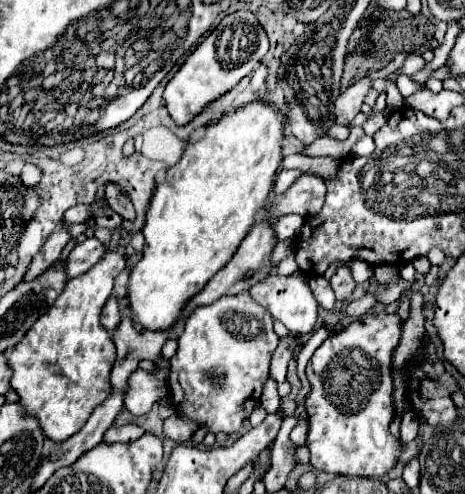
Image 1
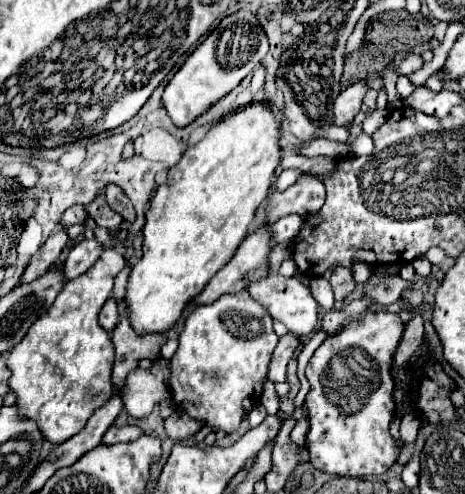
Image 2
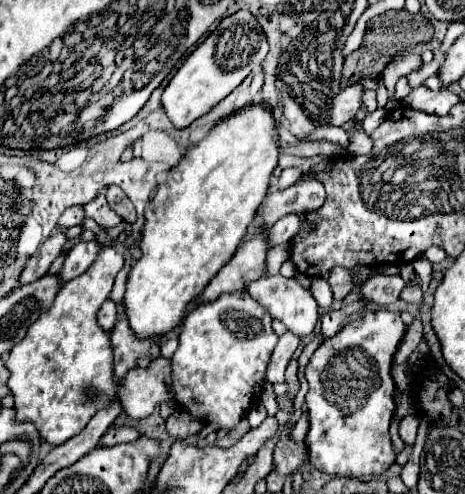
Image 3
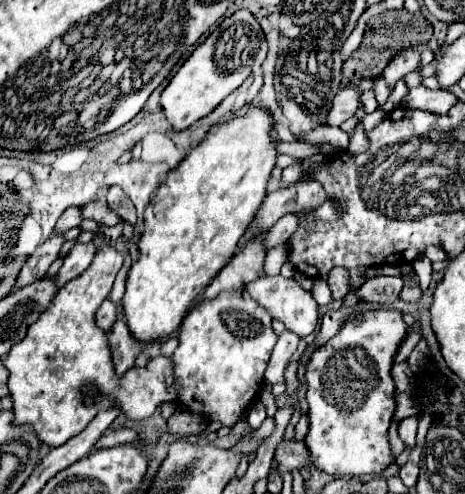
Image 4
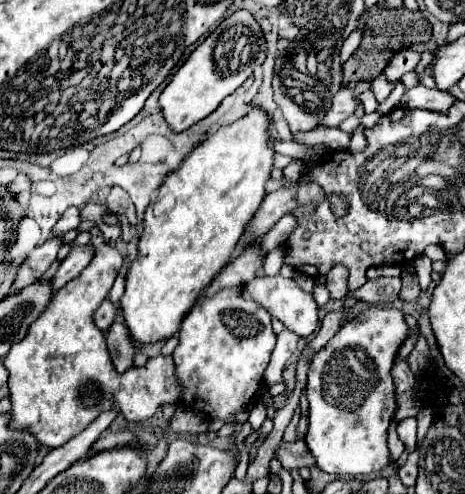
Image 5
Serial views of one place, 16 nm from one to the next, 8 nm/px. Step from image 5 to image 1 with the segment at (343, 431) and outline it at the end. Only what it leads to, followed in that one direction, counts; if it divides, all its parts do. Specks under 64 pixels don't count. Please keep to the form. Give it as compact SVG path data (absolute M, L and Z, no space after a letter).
M366 314L362 316L360 320L354 320L350 326L346 326L342 332L338 332L336 336L328 338L322 342L322 346L314 352L312 360L308 362L306 366L306 376L308 376L308 382L312 384L312 392L310 396L306 398L306 412L308 412L308 440L306 440L306 446L312 454L310 458L310 464L316 468L316 470L324 470L324 472L330 472L330 474L348 474L348 476L384 476L388 474L396 464L398 464L398 458L402 454L402 446L400 446L400 440L394 438L390 434L390 422L392 422L392 416L394 416L394 406L392 406L392 378L390 378L390 372L392 372L392 352L398 344L398 338L400 338L400 316L398 314Z

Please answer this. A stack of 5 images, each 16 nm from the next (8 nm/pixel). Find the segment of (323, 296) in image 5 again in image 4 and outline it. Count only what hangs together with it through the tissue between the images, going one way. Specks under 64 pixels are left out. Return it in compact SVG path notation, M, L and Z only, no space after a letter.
M314 278L314 284L312 284L312 296L314 296L314 300L318 302L320 308L326 308L328 304L332 304L332 294L330 294L330 288L328 288L326 280Z

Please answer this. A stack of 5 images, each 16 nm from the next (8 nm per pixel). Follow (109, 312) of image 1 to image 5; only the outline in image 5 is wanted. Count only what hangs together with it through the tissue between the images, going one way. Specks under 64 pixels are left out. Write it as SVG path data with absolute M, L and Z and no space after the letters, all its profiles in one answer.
M104 300L102 304L100 304L100 308L96 310L96 326L100 328L100 330L104 330L104 332L108 332L108 328L112 326L112 322L114 322L114 318L116 318L116 306L110 302L110 300Z

